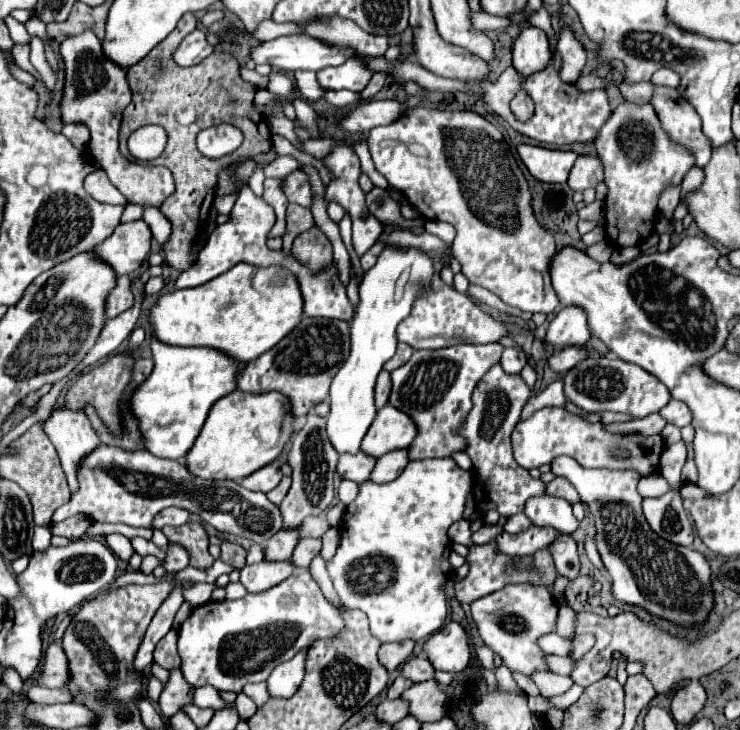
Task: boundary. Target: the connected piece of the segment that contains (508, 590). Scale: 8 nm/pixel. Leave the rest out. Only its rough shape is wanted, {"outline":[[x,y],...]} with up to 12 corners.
{"outline":[[505,585],[471,619],[511,671],[547,669],[537,637],[553,631],[549,589]]}

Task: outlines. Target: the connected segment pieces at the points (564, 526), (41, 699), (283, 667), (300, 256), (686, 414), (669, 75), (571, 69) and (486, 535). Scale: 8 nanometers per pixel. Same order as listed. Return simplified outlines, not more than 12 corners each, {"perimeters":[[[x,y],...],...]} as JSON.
{"perimeters":[[[547,495],[531,497],[523,511],[535,525],[561,533],[579,527],[571,503]],[[39,685],[25,689],[23,697],[41,705],[73,701],[65,689]],[[305,651],[277,665],[269,679],[271,699],[291,697],[305,673]],[[319,227],[295,237],[293,257],[311,271],[331,265]],[[671,399],[659,413],[667,423],[685,427],[691,411],[683,401]],[[659,69],[651,79],[655,85],[677,87],[679,75]],[[569,27],[559,33],[561,79],[575,83],[587,61]],[[507,517],[494,526],[484,526],[472,535],[474,544],[483,545],[503,532]]]}

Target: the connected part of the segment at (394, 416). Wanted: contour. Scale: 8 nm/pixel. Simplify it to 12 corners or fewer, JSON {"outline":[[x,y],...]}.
{"outline":[[399,409],[377,411],[363,453],[383,457],[407,449],[415,423]]}

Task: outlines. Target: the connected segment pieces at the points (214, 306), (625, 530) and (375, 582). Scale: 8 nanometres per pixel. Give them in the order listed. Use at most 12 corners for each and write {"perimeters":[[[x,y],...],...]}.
{"perimeters":[[[239,263],[157,305],[153,335],[249,363],[303,313],[285,267]],[[555,457],[597,525],[615,599],[679,625],[713,609],[709,563],[649,529],[639,473]],[[471,473],[359,483],[327,563],[383,643],[447,619]]]}

